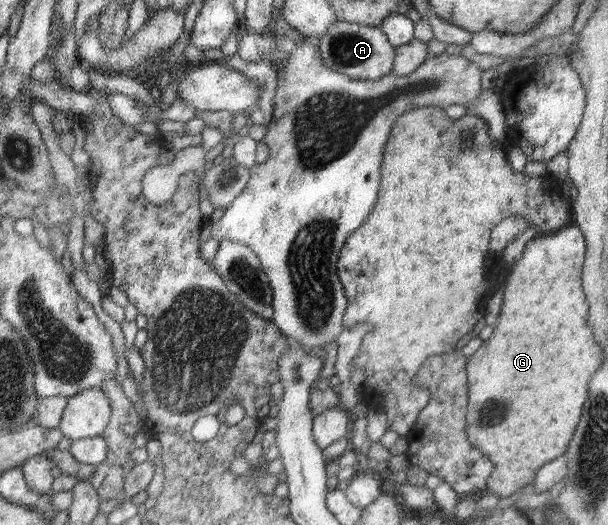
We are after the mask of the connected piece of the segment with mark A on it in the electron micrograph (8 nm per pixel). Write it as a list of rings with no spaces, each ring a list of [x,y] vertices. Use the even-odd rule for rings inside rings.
[[[345,20],[334,22],[327,28],[327,33],[318,38],[316,47],[325,66],[353,80],[379,80],[392,72],[396,55],[396,47],[388,42],[381,28]]]

